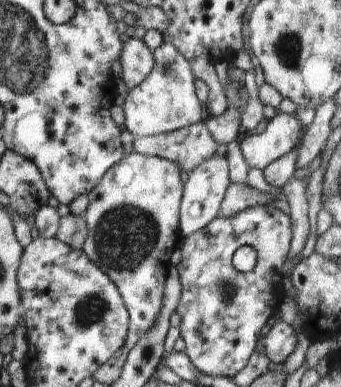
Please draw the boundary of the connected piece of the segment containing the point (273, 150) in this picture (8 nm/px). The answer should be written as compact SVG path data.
M296 112L291 115L288 115L288 113L278 113L276 117L269 121L263 133L248 135L248 137L242 139L240 150L244 155L244 159L246 159L246 163L250 165L250 168L264 170L270 163L287 155L292 149L299 146L300 140L304 135L303 127L304 125L300 122Z

